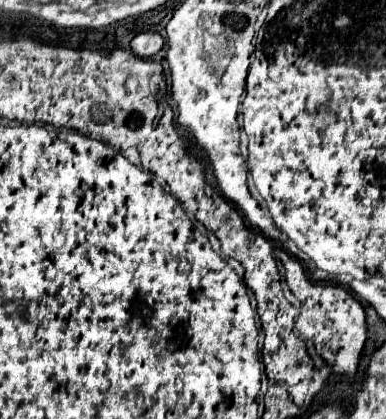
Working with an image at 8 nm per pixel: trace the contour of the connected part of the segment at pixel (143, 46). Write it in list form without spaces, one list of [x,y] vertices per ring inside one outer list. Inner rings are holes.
[[[144,32],[137,34],[131,41],[131,51],[139,57],[151,57],[163,47],[163,37],[159,33]]]

